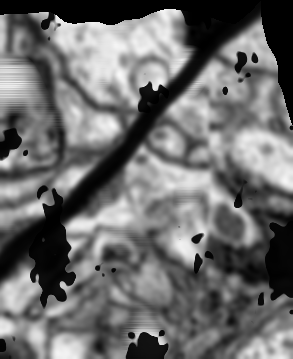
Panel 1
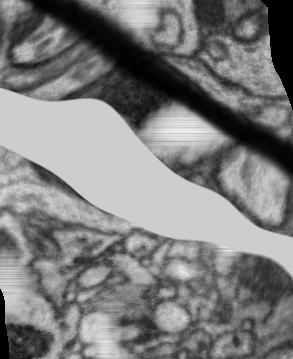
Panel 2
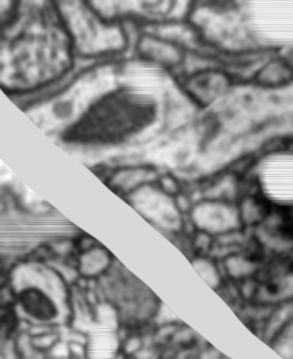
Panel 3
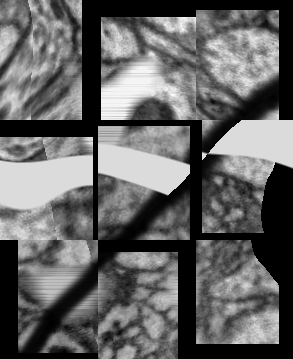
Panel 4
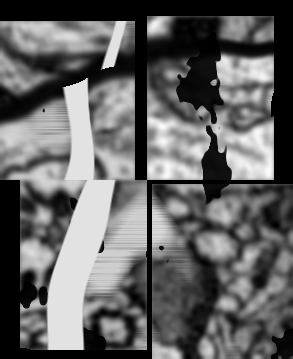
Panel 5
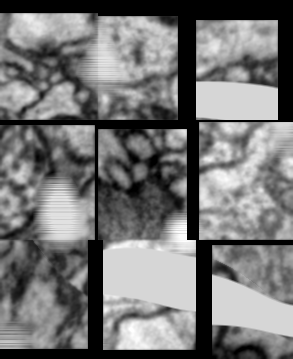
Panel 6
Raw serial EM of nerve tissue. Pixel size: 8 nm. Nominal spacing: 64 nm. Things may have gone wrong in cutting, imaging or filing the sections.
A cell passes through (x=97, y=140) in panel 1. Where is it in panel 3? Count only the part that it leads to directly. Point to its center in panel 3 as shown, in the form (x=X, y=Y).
(x=89, y=33)

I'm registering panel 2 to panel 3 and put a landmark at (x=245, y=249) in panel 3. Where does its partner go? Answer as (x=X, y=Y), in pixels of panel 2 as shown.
(x=216, y=297)

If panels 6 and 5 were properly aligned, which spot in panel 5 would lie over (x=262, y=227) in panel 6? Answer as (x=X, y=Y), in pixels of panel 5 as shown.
(x=181, y=128)

